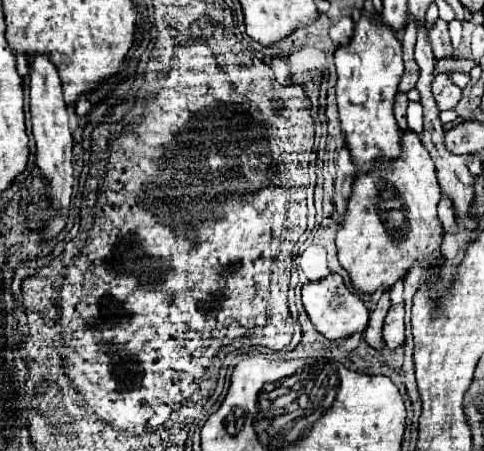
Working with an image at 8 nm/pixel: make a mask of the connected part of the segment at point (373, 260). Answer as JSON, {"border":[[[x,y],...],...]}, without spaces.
{"border":[[[409,130],[401,134],[401,156],[395,162],[375,162],[369,174],[357,174],[345,222],[337,232],[339,264],[349,272],[357,292],[387,292],[417,262],[423,268],[441,266],[443,226],[437,216],[439,200],[441,188],[435,164],[419,136]]]}

